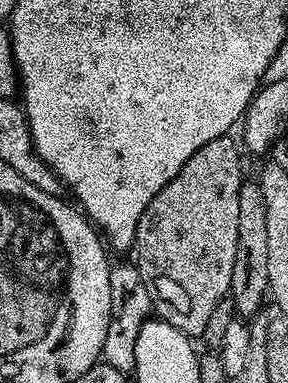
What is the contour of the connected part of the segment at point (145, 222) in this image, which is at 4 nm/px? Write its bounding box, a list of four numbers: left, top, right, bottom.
[136,134,244,338]

